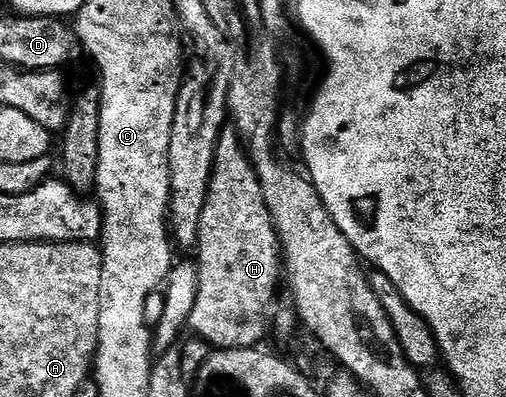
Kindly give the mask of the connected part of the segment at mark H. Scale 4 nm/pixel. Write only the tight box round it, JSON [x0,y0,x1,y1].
[187,128,282,349]

